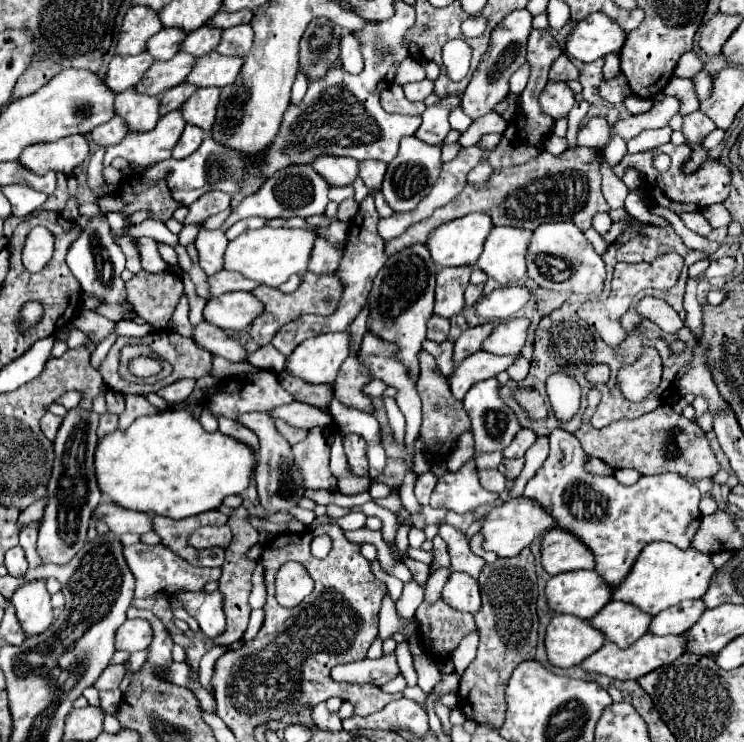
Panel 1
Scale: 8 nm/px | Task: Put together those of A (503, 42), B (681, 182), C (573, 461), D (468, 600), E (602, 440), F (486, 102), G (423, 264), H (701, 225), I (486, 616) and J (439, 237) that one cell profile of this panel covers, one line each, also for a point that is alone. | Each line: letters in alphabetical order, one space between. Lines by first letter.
A F
B
C
D
E
G
H
I
J

